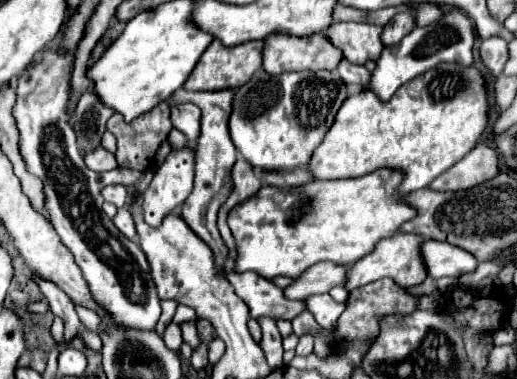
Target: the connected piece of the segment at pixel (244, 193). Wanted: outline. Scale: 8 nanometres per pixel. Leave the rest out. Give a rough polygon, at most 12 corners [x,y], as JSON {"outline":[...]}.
{"outline":[[242,160],[232,168],[230,198],[220,206],[218,228],[234,262],[238,252],[226,218],[236,204],[260,190],[256,172]]}

